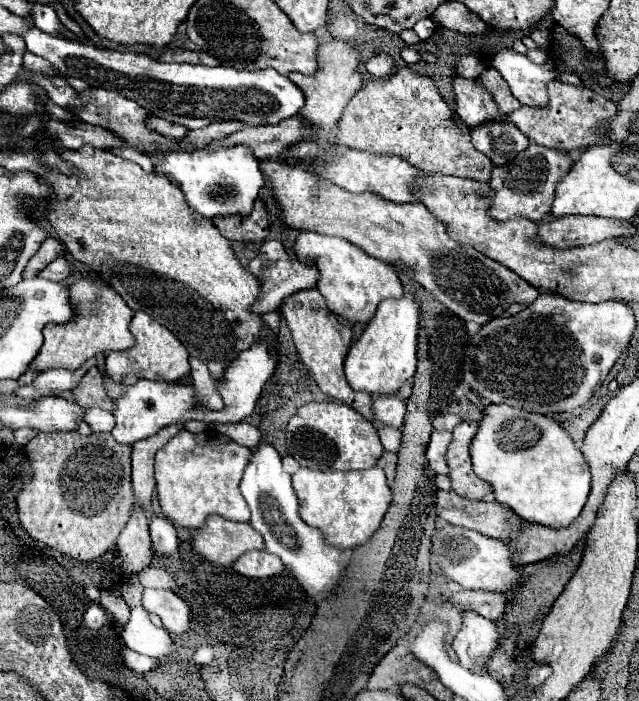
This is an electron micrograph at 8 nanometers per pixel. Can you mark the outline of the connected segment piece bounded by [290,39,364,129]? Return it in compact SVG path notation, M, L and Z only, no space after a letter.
M332 39L330 43L324 43L318 47L318 63L320 63L320 69L316 71L316 75L306 77L300 73L290 73L290 79L294 83L300 83L300 89L304 91L304 95L308 99L308 103L304 105L304 111L300 111L300 115L304 115L310 123L316 123L324 129L334 129L348 99L364 85L364 79L358 73L360 51L348 41Z

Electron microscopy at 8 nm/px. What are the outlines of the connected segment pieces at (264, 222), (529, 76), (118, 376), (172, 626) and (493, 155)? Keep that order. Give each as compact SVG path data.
M262 201L254 203L254 209L248 217L230 215L228 219L214 219L214 225L220 229L220 233L228 241L250 241L250 243L262 243L268 235L268 213L262 205Z
M500 49L498 53L494 53L492 67L500 71L512 95L522 105L544 107L548 103L546 83L556 79L558 75L552 67L536 65L526 55L516 53L514 49Z
M144 311L134 313L130 331L136 337L136 345L132 349L112 351L106 355L106 373L114 381L132 383L132 379L140 379L140 377L150 379L150 381L176 381L190 373L186 347L178 341L178 337L172 331L168 331L158 321L154 321L148 313Z
M144 589L142 593L142 605L148 613L154 613L162 619L164 629L170 633L172 639L180 637L188 629L188 615L190 607L184 599L180 599L176 593L166 589Z
M484 123L472 129L472 145L494 165L504 165L522 153L530 139L512 123Z

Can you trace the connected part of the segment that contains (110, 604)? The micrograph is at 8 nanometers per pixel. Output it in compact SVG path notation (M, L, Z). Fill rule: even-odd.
M102 591L102 597L100 597L100 603L102 603L102 607L106 607L122 625L126 625L128 623L128 617L130 617L130 609L128 609L128 605L120 599L120 597L114 597L112 593L108 593L108 591Z

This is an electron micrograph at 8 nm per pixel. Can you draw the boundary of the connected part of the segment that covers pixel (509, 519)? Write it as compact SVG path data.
M438 491L436 509L438 517L448 523L462 525L496 539L512 537L520 523L520 517L496 501L472 501L456 495L454 491Z

